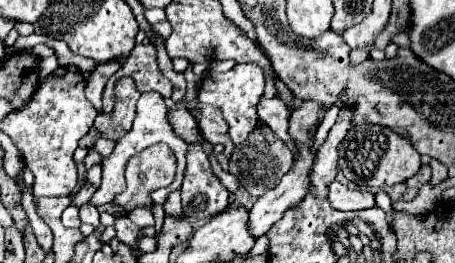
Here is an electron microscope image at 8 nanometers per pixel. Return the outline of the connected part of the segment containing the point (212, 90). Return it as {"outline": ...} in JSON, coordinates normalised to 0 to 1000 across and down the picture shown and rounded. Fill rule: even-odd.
{"outline":[[[530,240],[530,247],[516,247],[499,278],[464,278],[459,293],[451,293],[442,316],[442,338],[437,338],[437,384],[486,414],[490,452],[503,475],[503,521],[516,551],[525,551],[543,529],[547,498],[556,498],[556,483],[569,460],[565,384],[578,361],[578,346],[582,346],[582,293],[578,293],[574,255],[565,255],[560,240]],[[543,278],[565,278],[565,300],[547,293]]]}

